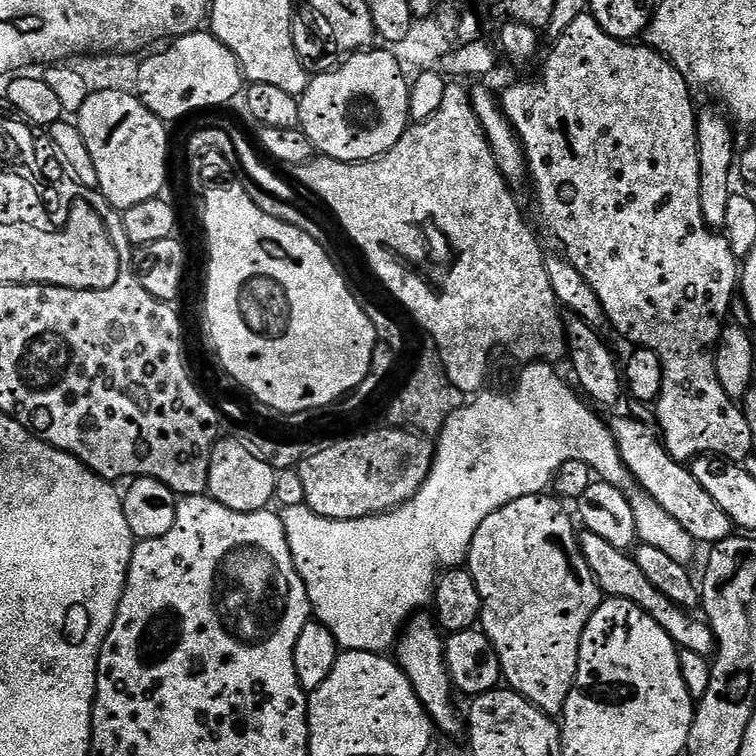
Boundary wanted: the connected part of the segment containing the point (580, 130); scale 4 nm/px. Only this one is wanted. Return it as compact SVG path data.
M591 11L581 14L575 22L566 30L566 34L562 34L562 38L558 38L551 45L552 53L548 56L548 61L544 64L544 93L541 96L524 96L524 88L520 84L516 84L513 88L508 88L502 92L502 107L508 116L508 121L516 128L516 133L520 136L520 143L524 146L524 157L528 159L528 175L530 177L531 187L536 187L536 204L540 207L540 216L544 219L546 227L552 231L552 236L561 244L563 255L568 257L568 260L576 267L578 274L582 274L582 278L586 278L586 282L590 282L590 286L594 286L594 294L598 294L598 298L604 307L604 313L608 316L608 323L614 329L617 328L626 339L632 343L632 346L649 348L654 350L660 356L660 361L664 363L664 389L659 398L656 399L654 411L656 411L655 423L658 425L658 431L664 441L664 448L671 454L675 460L681 462L691 462L697 456L719 456L721 460L735 460L737 462L747 461L748 457L753 455L754 437L750 432L750 422L746 422L744 417L744 409L737 401L732 400L726 390L722 390L722 382L718 382L718 370L716 369L716 345L720 343L720 334L726 327L726 321L730 316L730 309L733 301L737 299L738 289L740 287L740 278L742 275L741 261L737 260L734 250L730 250L730 242L726 235L719 231L709 228L708 223L704 221L702 214L702 202L700 201L700 158L698 150L698 130L696 129L696 118L698 108L692 105L692 92L690 82L674 65L669 62L660 52L654 48L648 47L644 42L625 42L615 40L610 34L606 34L606 30L602 30L602 26L598 26L598 22L592 17Z

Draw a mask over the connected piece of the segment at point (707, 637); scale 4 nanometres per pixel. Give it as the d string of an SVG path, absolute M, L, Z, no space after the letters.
M581 531L579 537L580 549L586 558L586 566L590 566L600 591L605 597L634 602L634 606L650 614L650 618L654 618L654 622L658 622L658 626L662 626L662 630L670 634L677 649L694 650L694 654L702 654L706 657L711 657L715 653L716 635L712 633L712 627L708 625L707 620L693 614L689 609L680 607L662 594L662 591L658 590L649 578L646 578L646 574L642 572L632 554L618 546L610 546L610 542L605 542L599 534L593 532Z

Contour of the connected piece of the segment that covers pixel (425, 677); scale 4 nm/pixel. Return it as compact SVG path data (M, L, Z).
M417 614L404 626L400 639L394 649L394 659L400 668L410 678L422 706L427 710L433 725L444 732L461 731L462 716L456 713L456 704L452 701L454 689L452 679L448 676L448 667L444 661L444 641L441 629L435 619L428 614Z

